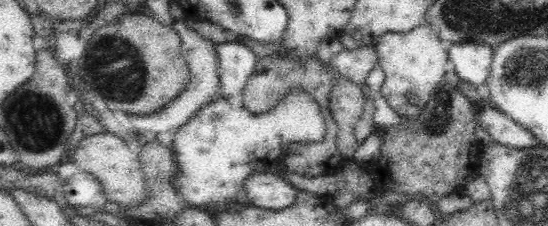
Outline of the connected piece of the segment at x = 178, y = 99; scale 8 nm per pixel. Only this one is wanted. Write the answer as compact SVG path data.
M187 16L181 20L174 20L171 24L172 30L177 32L180 37L182 48L181 54L190 68L190 79L183 92L167 102L163 108L151 112L151 114L135 114L134 112L125 112L126 118L132 124L133 132L144 134L150 132L157 136L160 133L169 130L175 130L187 124L197 112L199 112L207 103L216 97L219 87L219 75L217 68L217 55L214 44L205 38L202 38L195 30L188 30L185 27L185 19L191 19Z

